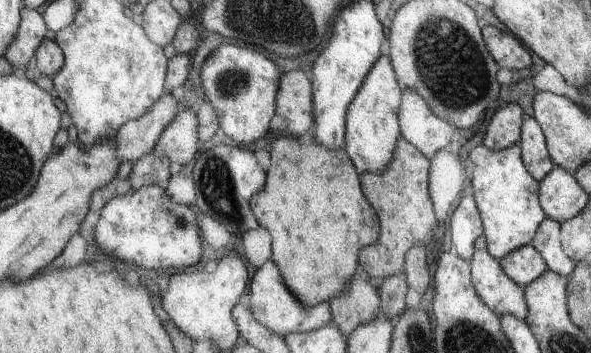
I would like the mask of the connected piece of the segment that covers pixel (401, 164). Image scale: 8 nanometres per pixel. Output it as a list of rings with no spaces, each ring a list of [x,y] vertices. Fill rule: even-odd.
[[[400,135],[394,156],[383,172],[358,175],[364,197],[368,197],[368,203],[374,207],[379,218],[379,239],[360,251],[360,265],[369,277],[384,279],[402,274],[406,253],[412,245],[429,239],[430,227],[434,225],[432,203],[428,199],[429,193],[426,193],[428,158]]]

